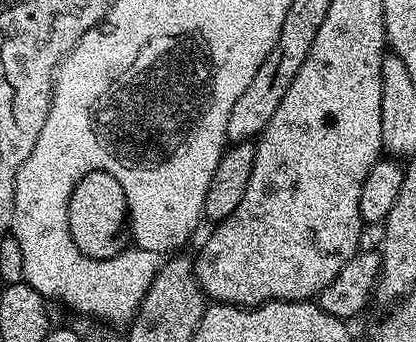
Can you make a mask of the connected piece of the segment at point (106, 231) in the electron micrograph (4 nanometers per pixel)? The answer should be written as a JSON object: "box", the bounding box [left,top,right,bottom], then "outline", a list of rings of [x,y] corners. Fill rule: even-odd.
{"box":[68,171,130,259],"outline":[[[90,171],[87,173],[76,184],[74,191],[70,195],[68,226],[74,243],[78,243],[78,251],[82,251],[82,255],[87,257],[110,259],[128,248],[130,245],[128,204],[126,203],[126,191],[122,191],[122,183],[118,183],[118,179],[114,179],[114,175],[110,175],[106,171]]]}

